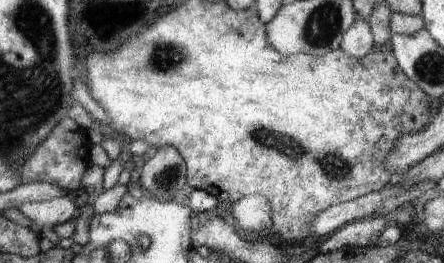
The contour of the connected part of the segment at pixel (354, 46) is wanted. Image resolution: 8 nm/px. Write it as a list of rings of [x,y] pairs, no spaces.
[[[357,17],[341,37],[337,49],[347,53],[353,58],[363,58],[373,51],[375,47],[373,35],[367,20]]]

